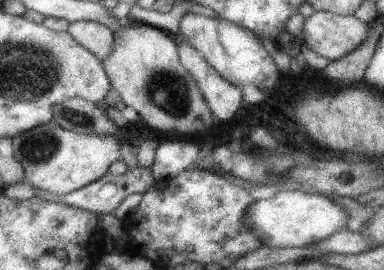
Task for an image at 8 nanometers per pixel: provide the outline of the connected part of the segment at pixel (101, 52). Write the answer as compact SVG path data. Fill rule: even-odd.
M76 21L68 23L66 31L98 60L108 56L112 50L114 34L107 26L92 21Z

